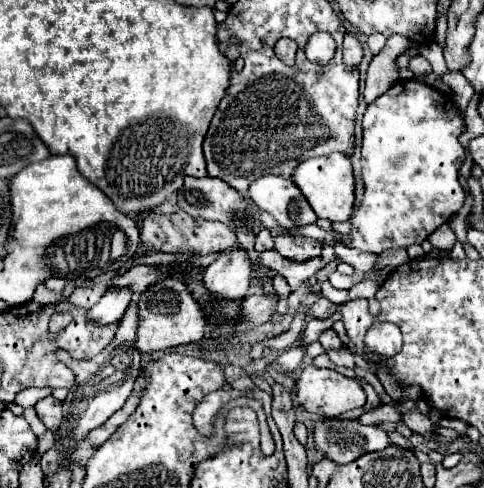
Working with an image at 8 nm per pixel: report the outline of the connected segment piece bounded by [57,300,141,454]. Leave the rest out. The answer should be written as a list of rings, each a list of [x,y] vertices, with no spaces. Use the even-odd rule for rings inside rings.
[[[133,300],[129,304],[129,308],[125,310],[125,316],[117,322],[117,332],[115,332],[113,340],[105,346],[105,350],[99,356],[81,362],[75,358],[67,358],[67,352],[63,352],[63,350],[57,352],[59,360],[65,362],[75,372],[75,376],[81,380],[81,382],[75,382],[75,388],[69,390],[69,396],[63,402],[63,424],[57,430],[57,434],[61,434],[63,438],[75,440],[75,444],[67,444],[67,440],[63,440],[63,444],[67,446],[67,454],[71,454],[79,446],[79,442],[85,438],[85,434],[89,430],[101,426],[129,398],[135,378],[141,368],[141,354],[135,348],[137,320],[139,320],[137,302]]]

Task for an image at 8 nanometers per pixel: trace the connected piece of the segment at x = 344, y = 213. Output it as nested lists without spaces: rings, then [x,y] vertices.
[[[333,152],[323,158],[303,160],[293,172],[293,182],[303,192],[303,196],[313,206],[313,212],[319,218],[327,218],[331,222],[349,220],[355,196],[353,196],[353,168],[351,168],[351,160],[345,154]]]

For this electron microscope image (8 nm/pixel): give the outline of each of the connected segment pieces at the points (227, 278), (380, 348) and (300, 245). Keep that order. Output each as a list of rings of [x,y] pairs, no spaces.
[[[245,250],[219,256],[203,272],[205,288],[219,300],[237,302],[247,296],[251,282],[251,262]]]
[[[389,322],[383,324],[373,324],[365,336],[365,346],[375,354],[375,356],[391,356],[397,354],[403,346],[401,340],[401,330]]]
[[[273,236],[275,250],[289,260],[309,260],[321,256],[321,242],[313,238],[293,238],[293,236]]]

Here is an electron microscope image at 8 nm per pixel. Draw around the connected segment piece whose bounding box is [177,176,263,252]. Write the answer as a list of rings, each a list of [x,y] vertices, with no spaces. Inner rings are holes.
[[[185,178],[183,188],[177,192],[177,204],[181,210],[185,210],[189,216],[193,218],[203,218],[203,220],[219,220],[223,224],[227,224],[235,234],[237,234],[237,242],[247,250],[253,252],[253,244],[255,244],[255,232],[259,232],[263,226],[253,218],[253,212],[247,208],[247,202],[243,200],[243,196],[233,190],[229,184],[225,184],[219,178]],[[245,214],[245,222],[239,220],[239,216]]]

